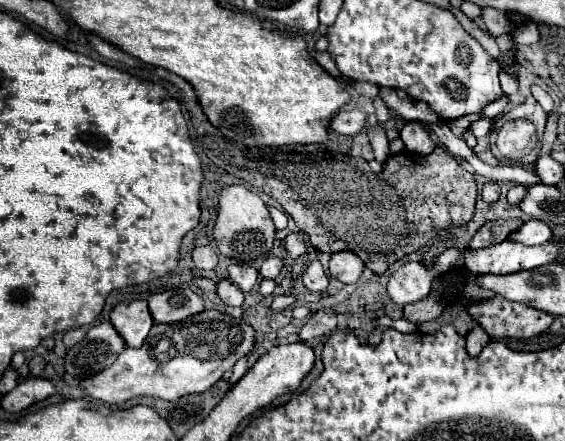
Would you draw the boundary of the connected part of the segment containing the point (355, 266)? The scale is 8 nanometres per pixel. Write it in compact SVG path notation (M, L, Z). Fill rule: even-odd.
M343 250L343 252L337 252L331 256L331 262L329 262L329 272L331 272L331 278L343 282L343 284L353 284L359 280L361 272L363 272L365 264L363 260L349 252L349 250Z

